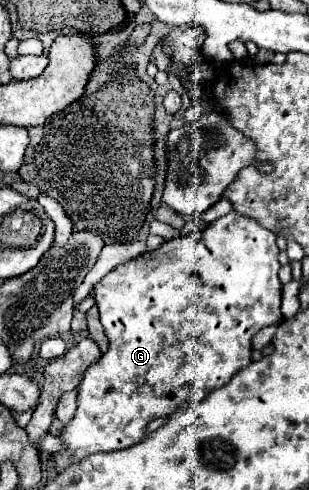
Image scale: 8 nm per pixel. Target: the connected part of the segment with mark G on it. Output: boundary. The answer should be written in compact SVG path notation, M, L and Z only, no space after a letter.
M230 212L228 216L222 216L220 220L208 224L208 228L188 234L188 236L178 236L174 240L162 242L160 248L156 248L154 252L144 252L138 258L132 258L124 264L118 264L114 270L110 270L96 286L94 286L94 300L96 306L100 310L100 322L106 330L106 336L110 340L110 348L108 352L96 362L92 364L84 378L82 384L78 386L78 410L74 414L74 418L70 420L70 424L64 426L60 438L68 444L68 450L64 454L54 456L56 460L56 470L62 472L68 464L72 462L80 462L82 458L96 454L96 452L112 452L112 450L124 450L130 448L134 444L138 444L142 438L146 438L146 426L150 420L156 418L166 418L170 414L174 414L178 408L182 408L184 404L198 404L200 400L204 400L206 392L202 390L216 390L222 388L224 384L228 384L228 380L232 380L232 376L236 376L236 372L240 372L240 368L246 368L252 362L252 336L256 332L260 332L266 326L272 324L280 324L282 312L280 312L280 300L282 300L282 282L278 280L278 246L276 246L276 234L270 232L268 228L264 228L256 218L252 216L244 216L238 212Z

